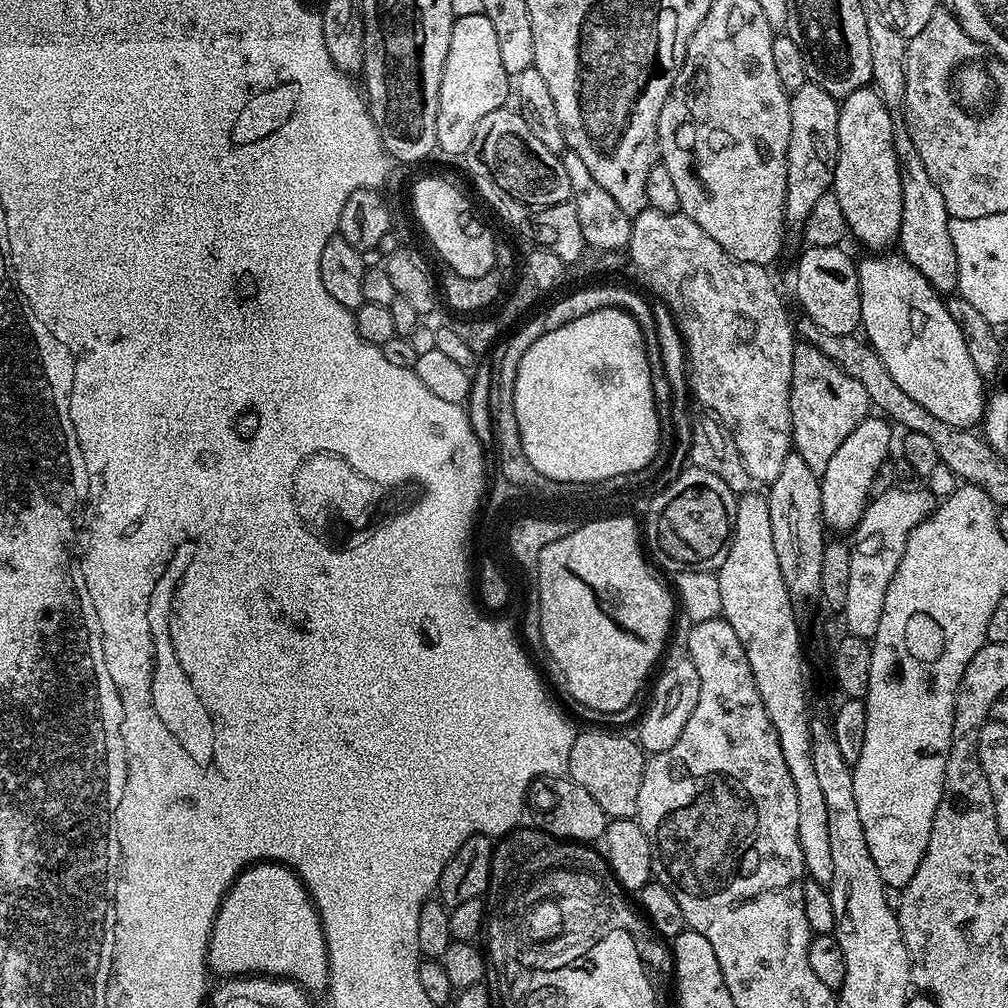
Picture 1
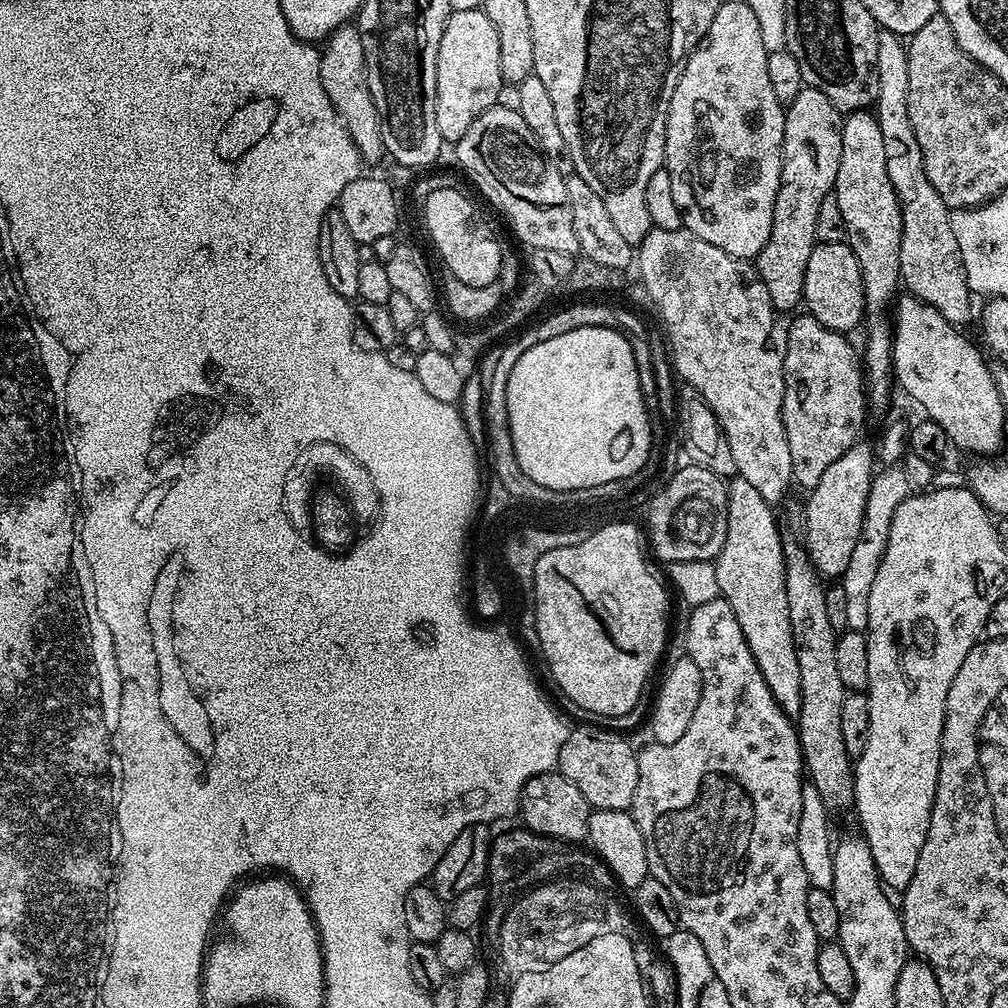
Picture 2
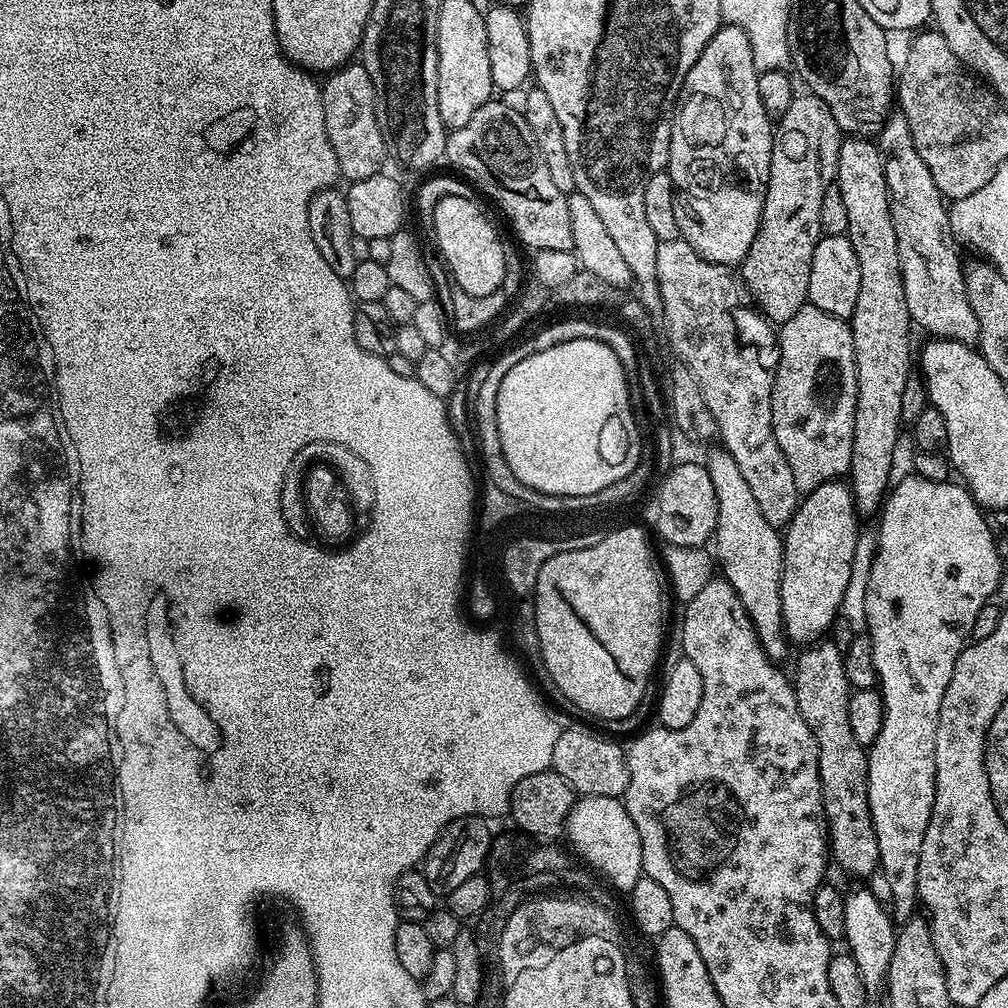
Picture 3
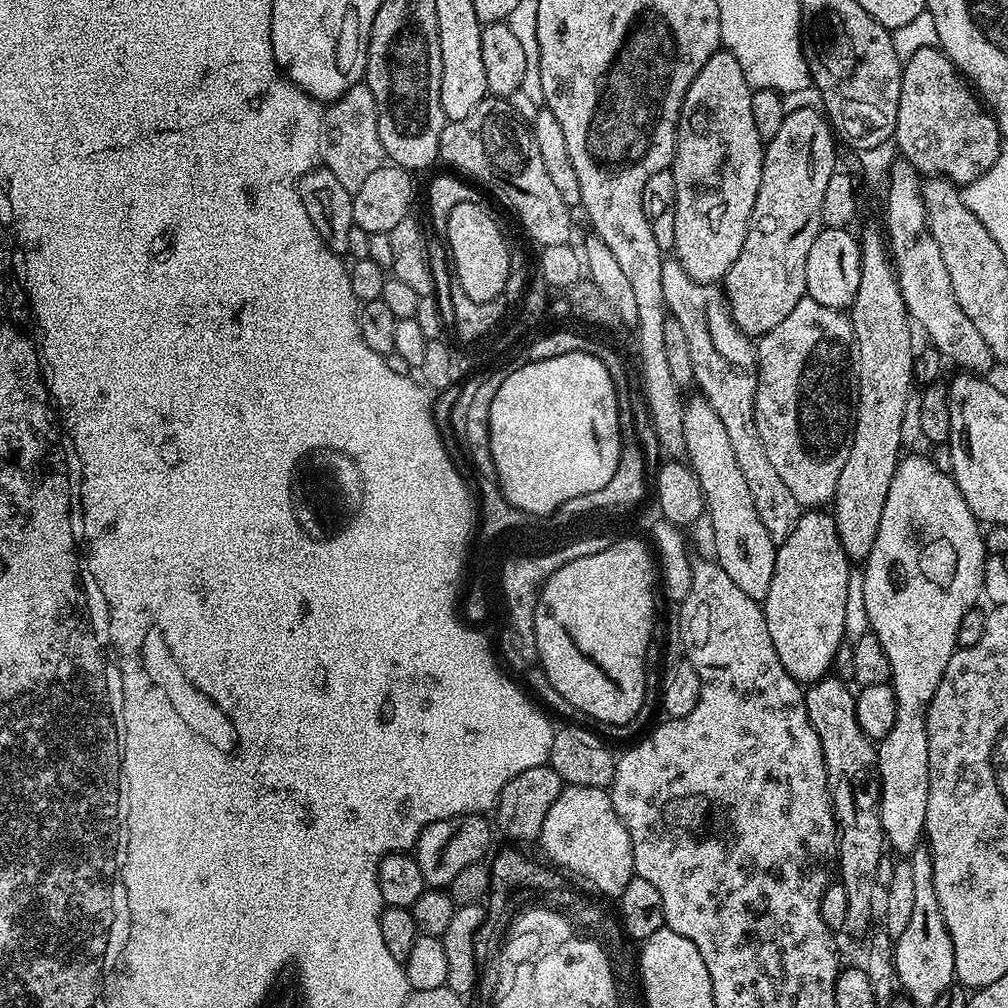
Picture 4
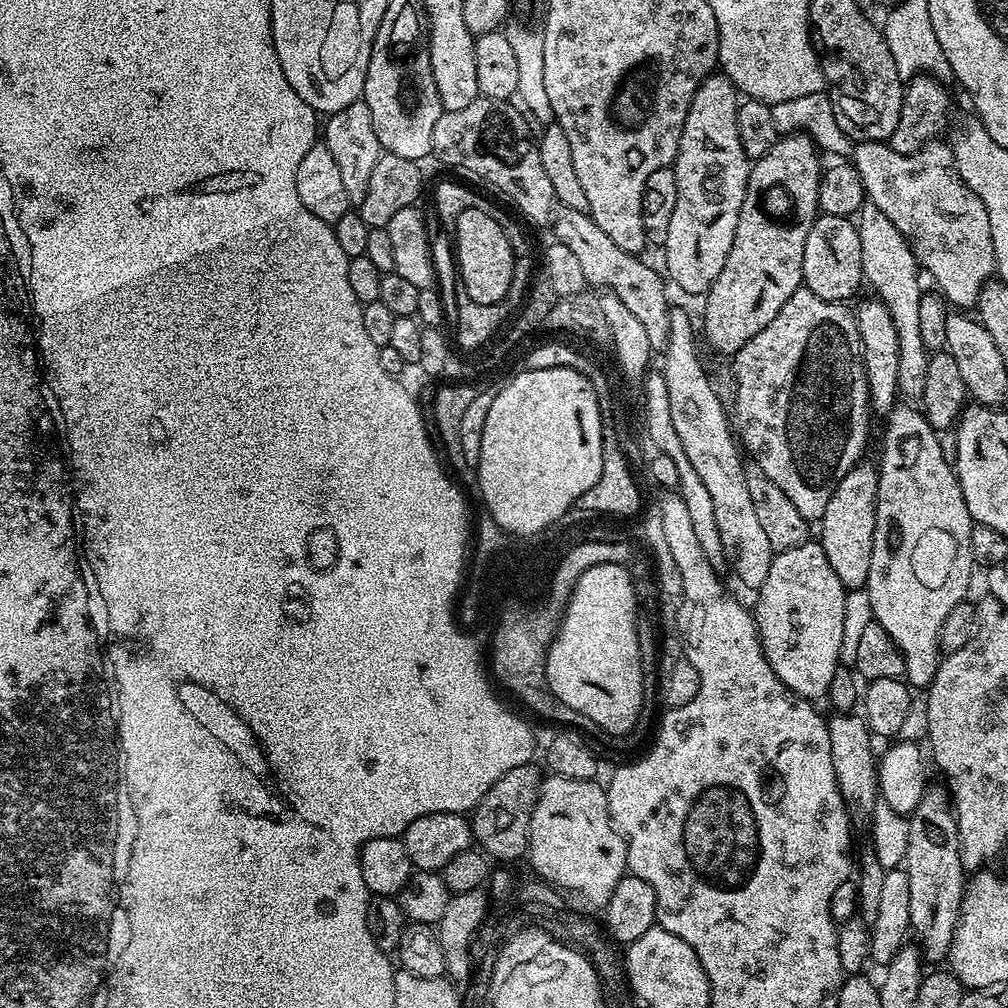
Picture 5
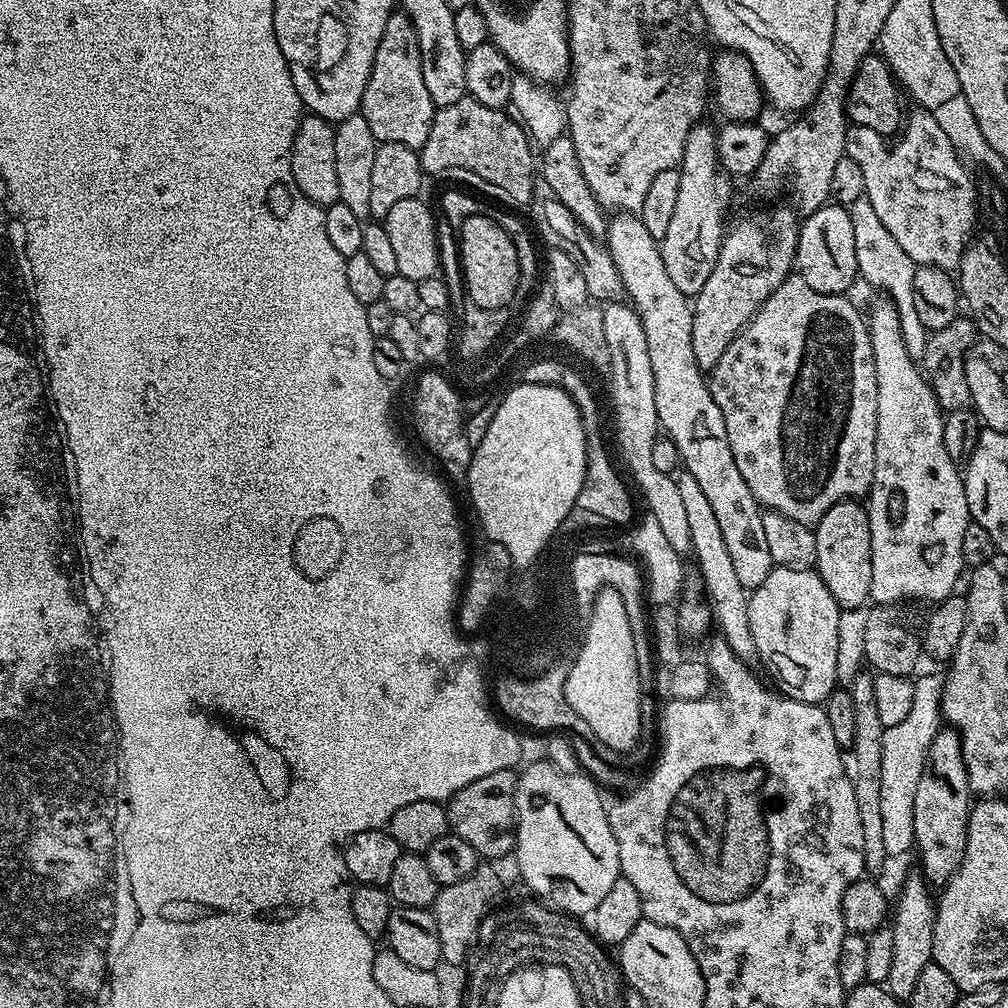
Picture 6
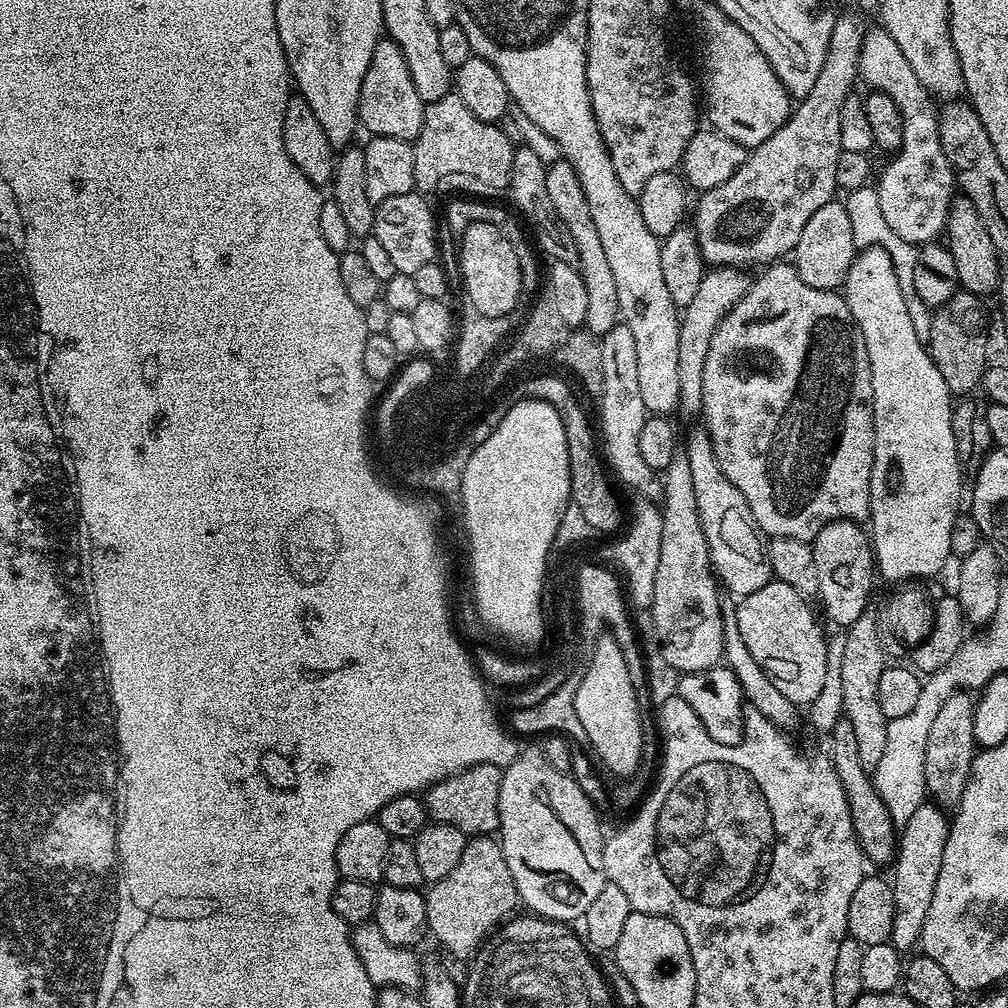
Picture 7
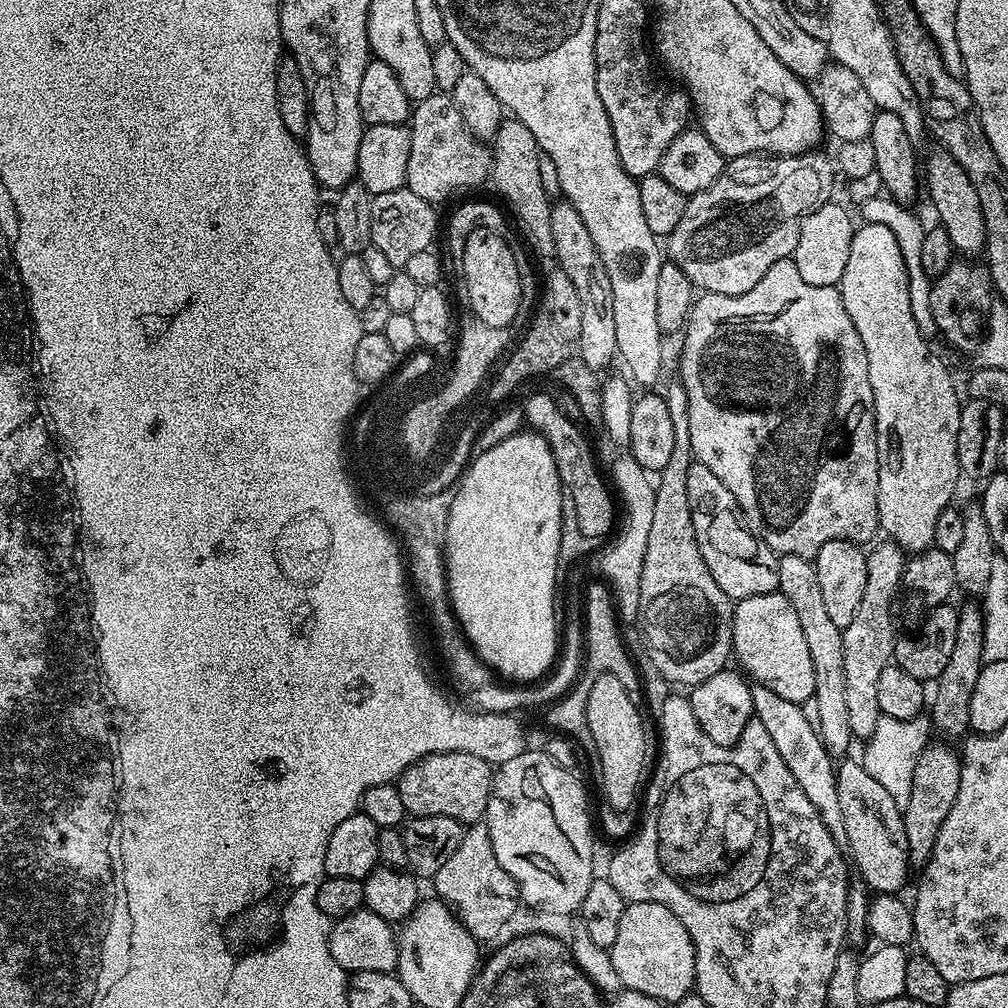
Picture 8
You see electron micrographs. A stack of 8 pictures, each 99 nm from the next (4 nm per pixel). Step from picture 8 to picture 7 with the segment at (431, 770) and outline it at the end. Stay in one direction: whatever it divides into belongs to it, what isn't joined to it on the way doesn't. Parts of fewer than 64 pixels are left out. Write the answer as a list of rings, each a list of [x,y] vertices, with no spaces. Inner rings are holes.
[[[479,764],[438,781],[422,796],[427,815],[435,823],[454,826],[454,830],[462,830],[469,838],[492,836],[500,826],[498,790],[502,790],[503,777],[501,765]]]

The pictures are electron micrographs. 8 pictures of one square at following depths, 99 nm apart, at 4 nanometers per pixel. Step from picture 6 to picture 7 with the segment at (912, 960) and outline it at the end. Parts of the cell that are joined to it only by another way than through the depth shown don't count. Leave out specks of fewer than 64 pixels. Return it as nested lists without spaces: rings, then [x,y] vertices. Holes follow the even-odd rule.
[[[926,802],[914,810],[910,822],[904,824],[899,833],[890,875],[894,890],[894,930],[890,942],[901,954],[911,953],[911,948],[915,949],[920,943],[922,926],[926,926],[926,914],[930,914],[930,902],[934,902],[934,885],[942,870],[942,850],[946,850],[949,823],[949,817],[935,803]]]

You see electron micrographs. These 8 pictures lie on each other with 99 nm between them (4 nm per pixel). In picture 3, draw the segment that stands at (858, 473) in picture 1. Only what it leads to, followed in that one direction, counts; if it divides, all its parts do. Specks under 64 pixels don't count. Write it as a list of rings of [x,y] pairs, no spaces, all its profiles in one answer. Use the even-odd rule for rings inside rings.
[[[843,479],[831,480],[801,499],[791,522],[786,526],[782,539],[784,542],[784,569],[782,570],[782,618],[793,645],[807,646],[819,641],[831,629],[832,623],[841,611],[846,586],[850,582],[850,570],[854,562],[854,550],[862,533],[856,525],[858,513],[852,489]]]

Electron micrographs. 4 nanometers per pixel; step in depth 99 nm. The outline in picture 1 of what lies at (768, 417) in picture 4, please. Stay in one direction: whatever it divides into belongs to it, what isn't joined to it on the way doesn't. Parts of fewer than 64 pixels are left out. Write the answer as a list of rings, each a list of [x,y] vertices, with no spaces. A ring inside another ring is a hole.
[[[807,342],[797,343],[794,350],[794,366],[792,367],[792,385],[790,386],[790,414],[792,415],[792,447],[795,455],[810,466],[818,474],[826,470],[830,458],[838,451],[838,446],[846,442],[846,437],[870,414],[870,405],[866,390],[862,390],[862,382],[850,378],[822,350]]]

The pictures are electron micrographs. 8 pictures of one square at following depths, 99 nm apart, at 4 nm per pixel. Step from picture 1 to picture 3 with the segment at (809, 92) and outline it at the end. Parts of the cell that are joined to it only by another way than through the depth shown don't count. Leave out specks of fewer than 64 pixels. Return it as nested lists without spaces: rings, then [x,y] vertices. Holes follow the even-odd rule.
[[[811,94],[793,95],[790,110],[778,118],[774,128],[772,157],[770,158],[770,178],[766,190],[766,202],[762,206],[762,218],[758,226],[758,234],[746,254],[743,264],[739,265],[738,275],[755,307],[759,309],[765,320],[773,325],[785,324],[803,304],[808,303],[808,287],[810,286],[810,262],[814,258],[816,243],[820,241],[820,215],[822,214],[822,197],[836,179],[838,154],[842,133],[838,122],[834,122],[834,114],[830,114],[830,106],[822,102],[822,98]]]

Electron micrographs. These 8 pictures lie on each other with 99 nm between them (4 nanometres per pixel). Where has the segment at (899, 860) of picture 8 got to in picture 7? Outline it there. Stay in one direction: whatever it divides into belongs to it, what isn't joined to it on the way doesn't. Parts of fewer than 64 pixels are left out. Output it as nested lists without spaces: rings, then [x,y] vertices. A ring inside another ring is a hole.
[[[843,718],[834,722],[830,740],[832,740],[830,759],[838,774],[838,782],[842,782],[842,790],[848,795],[848,805],[852,811],[852,821],[856,827],[860,848],[871,863],[873,860],[876,864],[891,865],[896,858],[898,826],[890,818],[890,810],[886,810],[886,802],[882,802],[878,794],[875,779],[865,772],[862,761],[858,758],[858,742],[854,738],[854,730],[850,727],[850,722]]]

